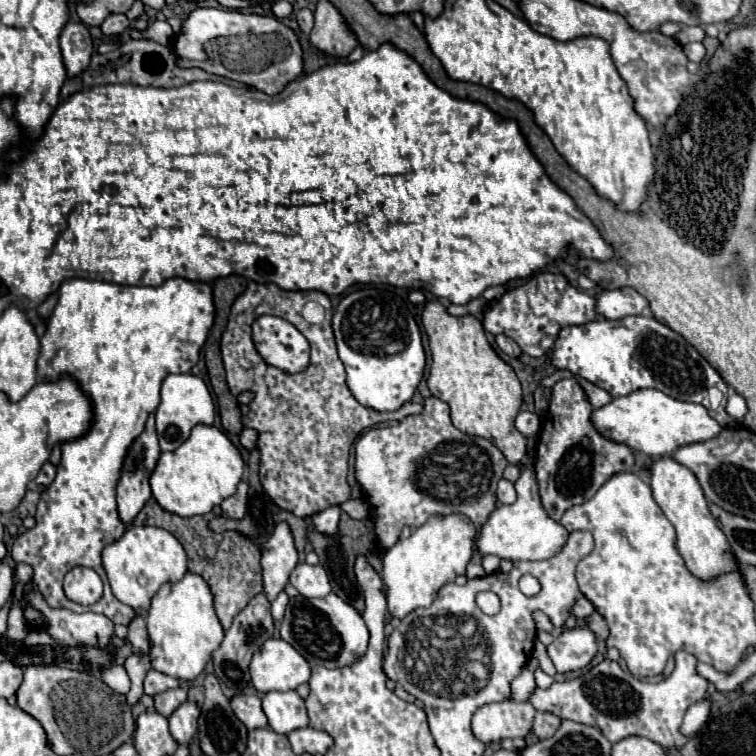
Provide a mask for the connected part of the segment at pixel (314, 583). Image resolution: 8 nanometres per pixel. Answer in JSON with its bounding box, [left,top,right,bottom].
[291,563,331,597]

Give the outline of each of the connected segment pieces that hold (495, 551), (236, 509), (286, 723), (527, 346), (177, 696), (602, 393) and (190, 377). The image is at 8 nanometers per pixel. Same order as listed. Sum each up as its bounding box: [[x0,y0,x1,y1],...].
[[477,461,569,561],[221,481,247,519],[261,691,307,733],[483,273,597,357],[153,689,187,717],[581,383,611,409],[155,373,215,451]]

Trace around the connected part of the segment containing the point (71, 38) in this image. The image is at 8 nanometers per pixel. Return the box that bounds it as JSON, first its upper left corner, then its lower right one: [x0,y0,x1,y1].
[61,21,93,77]

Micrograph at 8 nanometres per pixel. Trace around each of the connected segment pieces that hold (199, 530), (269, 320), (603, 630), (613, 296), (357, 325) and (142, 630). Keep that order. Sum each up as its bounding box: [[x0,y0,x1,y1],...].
[[135,499,263,629],[253,317,309,373],[585,611,609,639],[597,287,649,319],[333,285,425,411],[127,613,149,653]]

